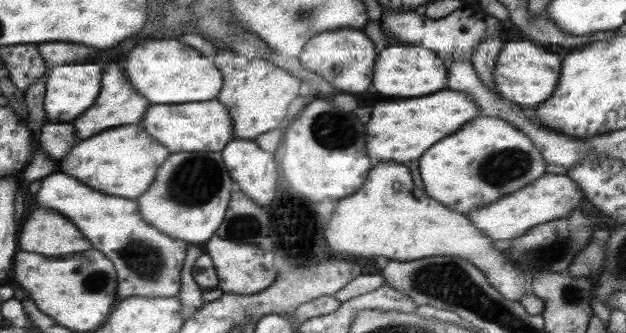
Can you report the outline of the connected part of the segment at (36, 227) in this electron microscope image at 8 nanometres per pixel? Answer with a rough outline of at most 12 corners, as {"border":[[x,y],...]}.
{"border":[[35,205],[19,248],[71,256],[93,244],[63,214]]}

